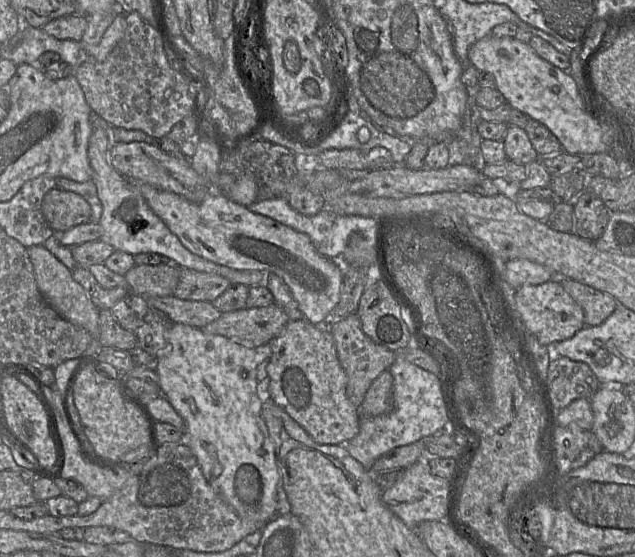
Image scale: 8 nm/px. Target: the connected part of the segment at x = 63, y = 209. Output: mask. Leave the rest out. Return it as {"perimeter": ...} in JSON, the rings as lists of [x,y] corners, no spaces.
{"perimeter":[[[57,188],[44,196],[41,211],[54,233],[64,233],[80,224],[89,223],[92,212],[82,196]]]}

